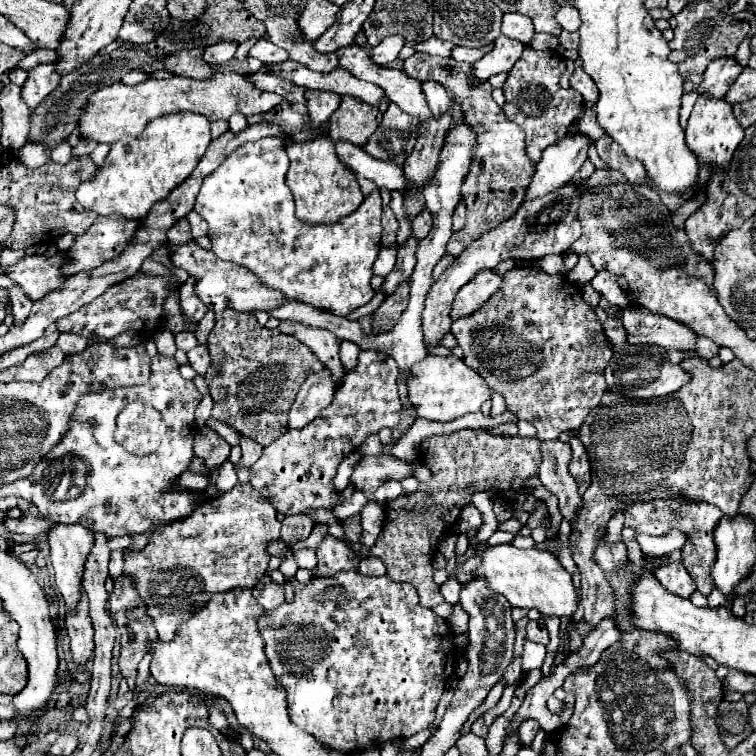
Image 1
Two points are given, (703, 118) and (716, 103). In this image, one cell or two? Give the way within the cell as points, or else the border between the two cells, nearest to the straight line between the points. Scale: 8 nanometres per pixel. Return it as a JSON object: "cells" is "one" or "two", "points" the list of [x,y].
{"cells":"one","points":[[707,110]]}

